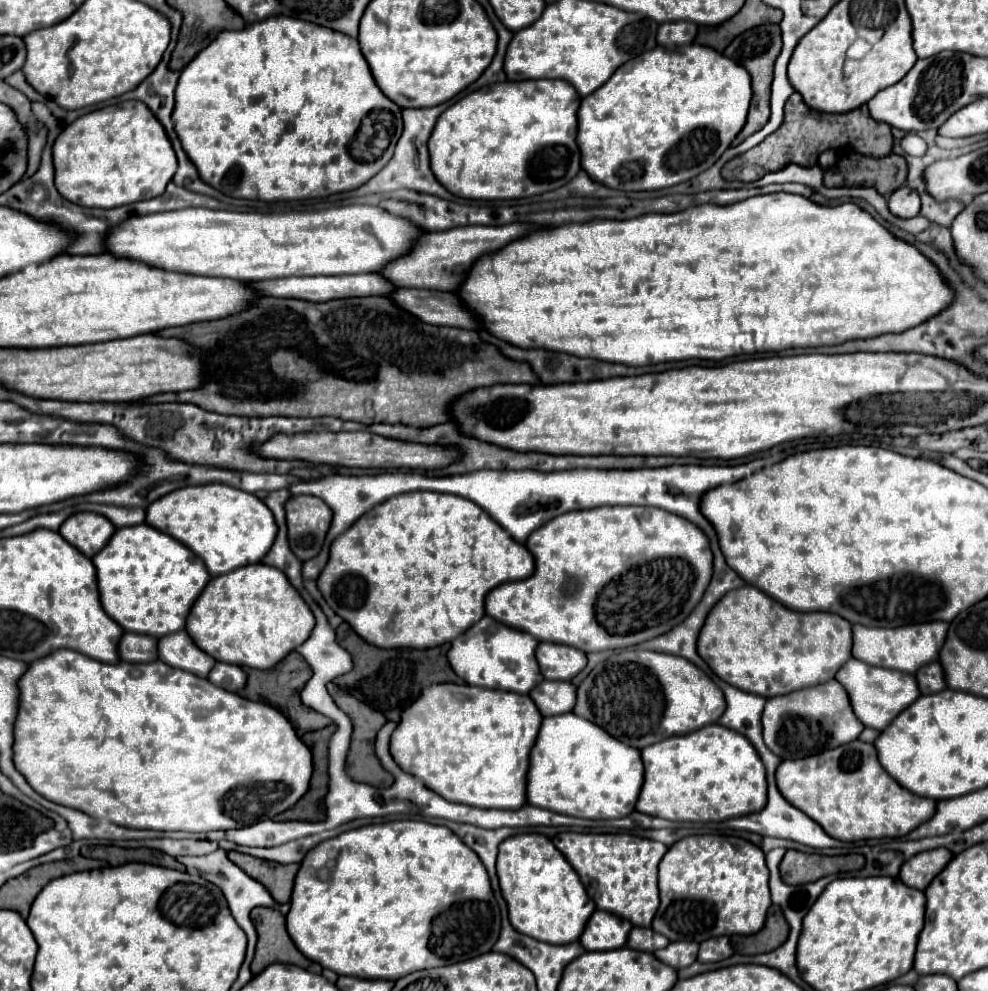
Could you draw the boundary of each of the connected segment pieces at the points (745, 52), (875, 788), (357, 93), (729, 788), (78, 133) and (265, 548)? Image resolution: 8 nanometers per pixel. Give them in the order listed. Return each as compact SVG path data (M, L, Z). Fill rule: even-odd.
M760 25L754 29L744 31L742 35L738 35L736 39L732 39L732 43L724 49L724 55L742 63L750 77L752 77L752 103L750 103L750 111L748 111L748 121L744 125L744 129L738 133L736 143L744 141L746 137L750 137L754 131L762 129L764 123L770 117L770 83L772 83L772 71L774 71L774 61L778 57L782 49L782 37L780 37L780 27L778 25Z
M860 739L806 759L782 761L776 771L778 791L822 829L840 841L904 837L934 815L936 801L904 789L878 761L876 747Z
M268 17L266 21L252 23L240 31L222 31L206 49L202 49L184 69L176 87L176 107L174 107L176 133L180 137L182 149L196 165L202 181L208 181L214 189L242 199L260 199L260 201L288 201L288 199L312 199L312 197L328 197L332 193L350 191L364 185L374 173L378 173L394 155L394 147L402 135L402 107L390 101L376 85L362 51L358 49L358 41L354 37L346 37L334 29L326 29L320 25L306 23L302 19L290 17Z
M706 725L694 733L670 737L642 749L644 761L644 785L636 803L636 809L646 815L656 815L670 821L724 821L758 813L766 807L766 769L758 751L746 737L724 729L724 725Z
M122 101L92 111L68 125L52 149L56 189L84 207L120 207L158 197L176 173L176 157L162 123L140 101Z
M224 483L182 487L160 497L146 509L146 523L190 547L206 563L212 577L230 573L242 565L258 563L270 551L278 533L274 515L266 509L262 499Z

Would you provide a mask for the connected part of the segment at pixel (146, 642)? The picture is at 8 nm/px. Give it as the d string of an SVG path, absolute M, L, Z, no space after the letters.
M124 633L118 645L122 661L132 663L150 663L158 659L158 639L140 633Z

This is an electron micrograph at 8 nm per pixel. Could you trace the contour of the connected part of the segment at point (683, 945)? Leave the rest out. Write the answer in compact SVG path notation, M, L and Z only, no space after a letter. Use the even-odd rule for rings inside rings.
M676 941L676 943L670 943L664 949L658 949L654 955L666 965L670 965L674 969L682 969L682 967L688 967L696 961L698 943L694 943L694 941Z

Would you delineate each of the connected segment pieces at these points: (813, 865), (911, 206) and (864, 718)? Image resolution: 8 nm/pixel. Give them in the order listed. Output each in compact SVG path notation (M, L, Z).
M786 851L782 863L780 863L780 875L788 885L802 885L804 881L812 883L818 881L824 875L834 875L840 871L858 871L864 867L864 855L838 855L838 857L826 857L826 855L808 855L802 851Z
M904 185L890 195L888 207L898 217L914 217L920 213L920 195Z
M850 659L836 673L836 679L848 691L852 709L858 715L858 719L866 727L872 727L878 731L884 731L890 725L890 721L894 721L894 717L898 713L902 713L902 709L906 709L910 703L914 703L920 697L920 689L918 689L914 675L904 675L904 673L882 669L882 667L872 667L872 665L858 661L858 659Z

